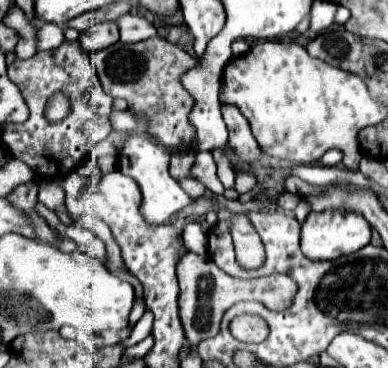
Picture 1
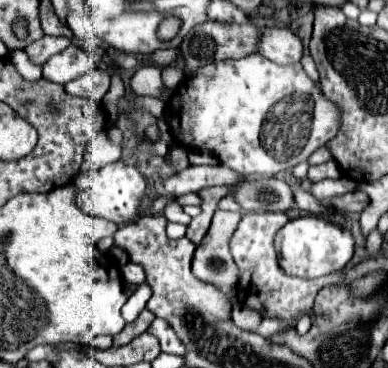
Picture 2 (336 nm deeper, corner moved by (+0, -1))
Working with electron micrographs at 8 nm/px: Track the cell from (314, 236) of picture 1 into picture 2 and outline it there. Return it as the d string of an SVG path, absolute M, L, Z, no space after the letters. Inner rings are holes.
M315 215L289 219L277 231L279 265L291 277L317 279L317 277L341 271L353 257L353 249L355 249L355 241L347 229L333 225L333 223L325 221L323 217L315 217Z

